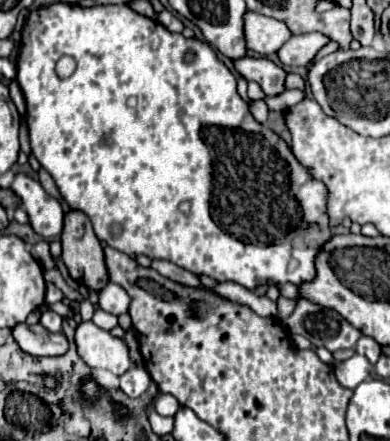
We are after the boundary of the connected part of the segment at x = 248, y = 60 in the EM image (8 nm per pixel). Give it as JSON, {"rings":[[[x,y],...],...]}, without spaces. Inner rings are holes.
{"rings":[[[244,55],[242,59],[234,59],[234,69],[246,79],[246,81],[256,81],[266,95],[278,95],[284,91],[284,79],[286,71],[272,63],[266,57],[248,57]]]}

